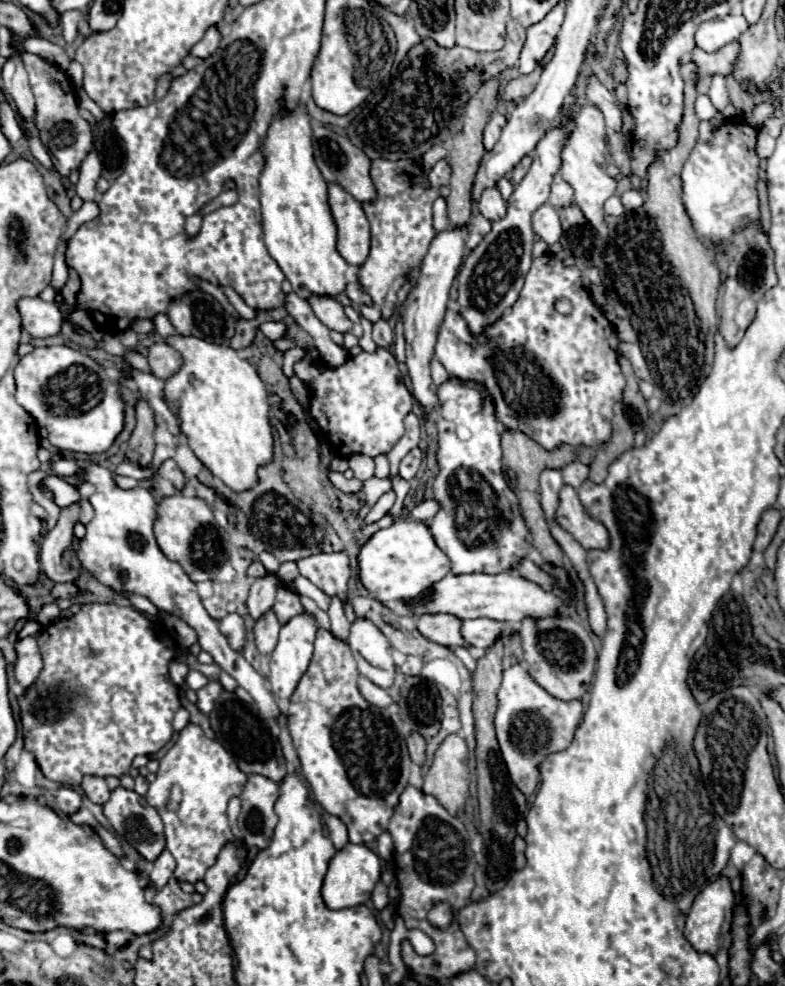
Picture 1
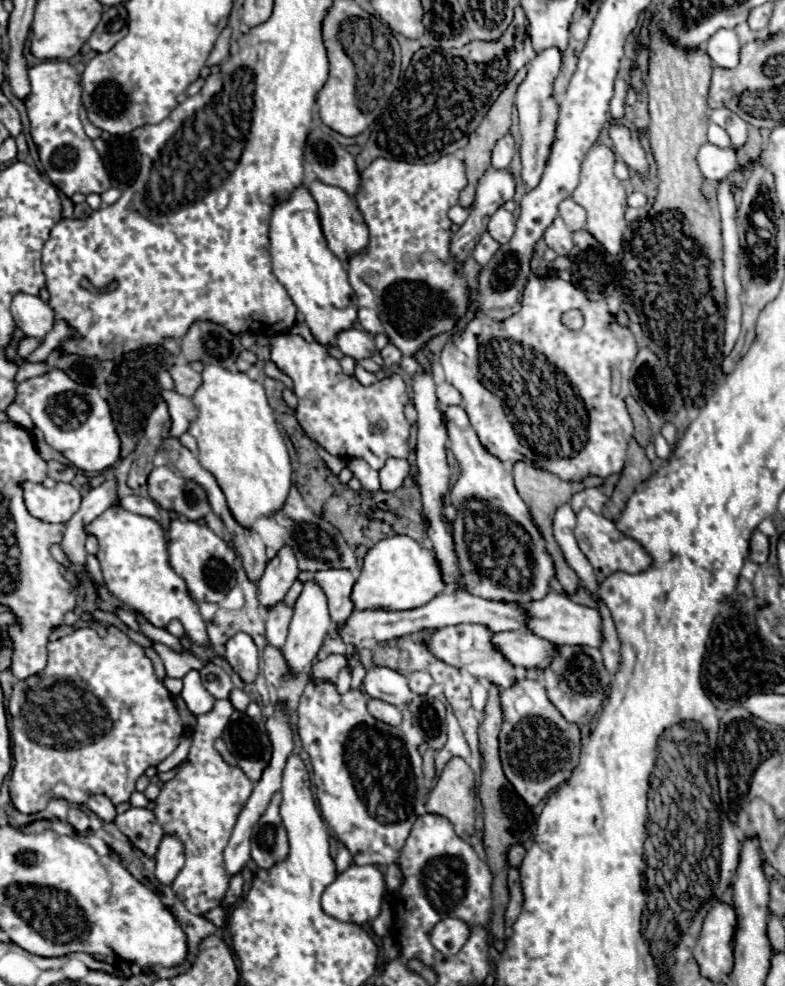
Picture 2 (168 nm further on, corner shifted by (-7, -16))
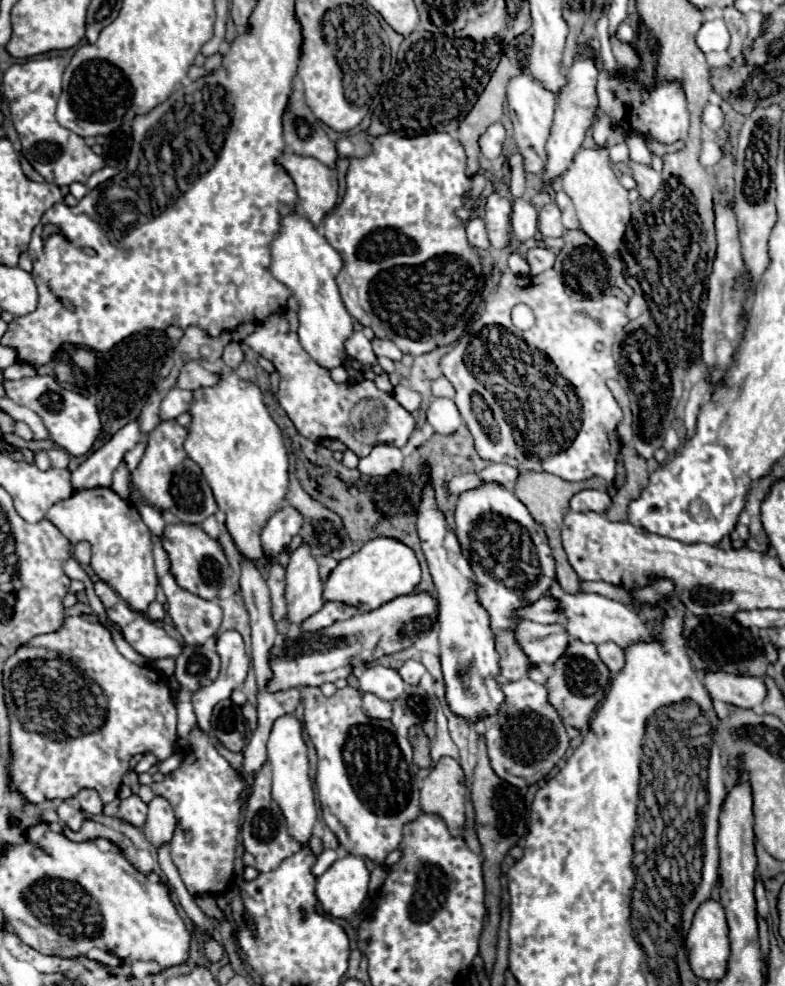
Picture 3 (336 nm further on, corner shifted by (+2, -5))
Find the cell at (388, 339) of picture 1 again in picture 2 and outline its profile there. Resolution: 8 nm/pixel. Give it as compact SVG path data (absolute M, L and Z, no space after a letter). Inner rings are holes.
M387 344L387 346L381 350L383 364L385 364L385 368L389 368L389 370L397 370L397 368L399 368L401 356L403 356L403 354L401 354L393 344Z

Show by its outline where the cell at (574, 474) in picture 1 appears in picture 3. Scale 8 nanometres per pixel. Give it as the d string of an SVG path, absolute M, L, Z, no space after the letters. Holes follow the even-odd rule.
M584 489L580 493L576 493L570 499L570 509L572 511L596 511L596 513L604 513L608 509L610 497L606 491L596 491L596 489Z

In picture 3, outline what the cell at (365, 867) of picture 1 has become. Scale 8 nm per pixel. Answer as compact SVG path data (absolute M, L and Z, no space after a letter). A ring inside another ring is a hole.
M346 855L334 861L316 883L316 897L322 911L338 919L354 915L368 897L368 881L370 871L362 857Z

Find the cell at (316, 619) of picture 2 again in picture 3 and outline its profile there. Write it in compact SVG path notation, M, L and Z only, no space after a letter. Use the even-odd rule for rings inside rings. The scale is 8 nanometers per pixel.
M300 545L290 555L290 563L286 567L286 605L288 621L298 627L324 605L318 563L310 555L308 545Z

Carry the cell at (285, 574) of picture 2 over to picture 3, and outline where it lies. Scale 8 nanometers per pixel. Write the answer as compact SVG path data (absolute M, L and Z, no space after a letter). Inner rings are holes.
M284 507L282 511L274 513L266 527L262 529L262 551L264 557L270 563L278 563L278 555L290 545L292 537L298 535L302 527L302 515L292 509L292 507Z

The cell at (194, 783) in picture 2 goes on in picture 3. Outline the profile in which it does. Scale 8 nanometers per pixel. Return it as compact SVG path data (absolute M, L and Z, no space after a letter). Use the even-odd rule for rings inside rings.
M196 725L190 731L180 767L168 773L160 783L152 783L152 791L154 795L168 799L176 813L178 825L176 837L170 843L170 853L186 889L192 895L224 891L232 879L238 845L240 773L214 749L208 733Z

